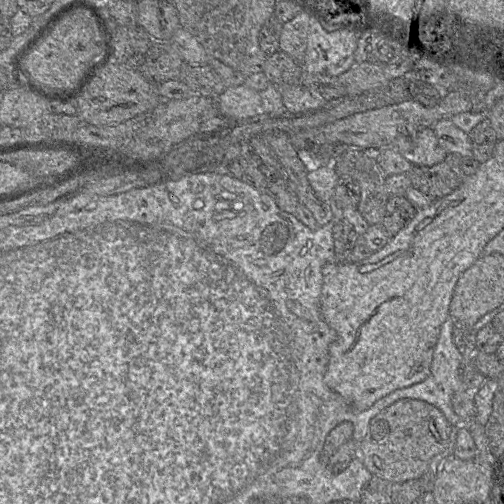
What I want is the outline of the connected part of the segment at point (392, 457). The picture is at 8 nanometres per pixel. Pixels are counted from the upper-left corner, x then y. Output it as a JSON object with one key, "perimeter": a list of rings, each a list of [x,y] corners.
{"perimeter":[[[400,399],[371,419],[363,440],[358,444],[358,457],[373,476],[389,483],[419,479],[432,458],[446,447],[452,427],[432,404],[418,399]]]}

